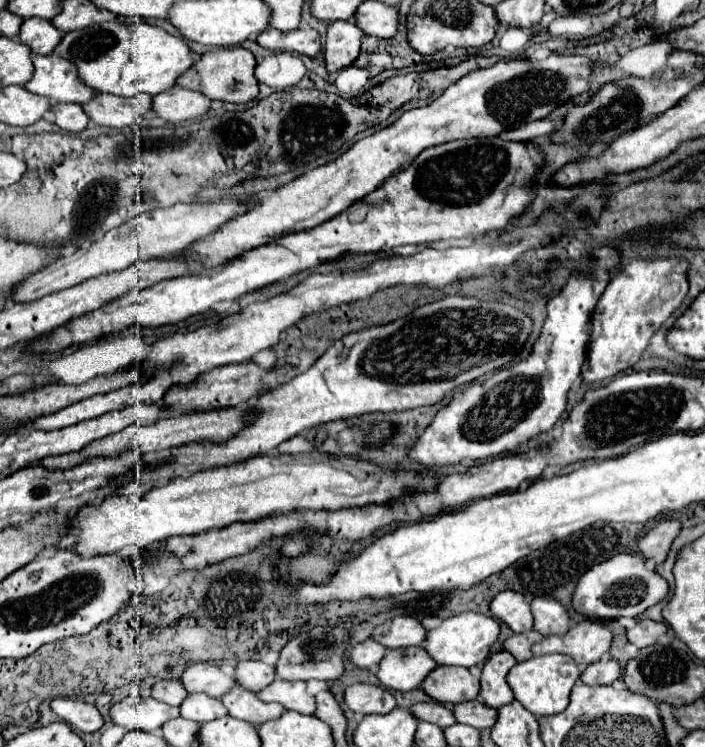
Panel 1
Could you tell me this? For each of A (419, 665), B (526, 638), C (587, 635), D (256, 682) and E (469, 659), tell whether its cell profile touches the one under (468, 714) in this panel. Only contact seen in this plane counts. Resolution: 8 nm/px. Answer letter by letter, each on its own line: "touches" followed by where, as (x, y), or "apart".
A: apart
B: apart
C: apart
D: apart
E: apart

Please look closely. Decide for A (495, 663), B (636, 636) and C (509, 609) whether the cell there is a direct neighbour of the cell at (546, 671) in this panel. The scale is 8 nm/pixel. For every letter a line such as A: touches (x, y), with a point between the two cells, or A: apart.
A: touches (507, 680)
B: apart
C: apart

